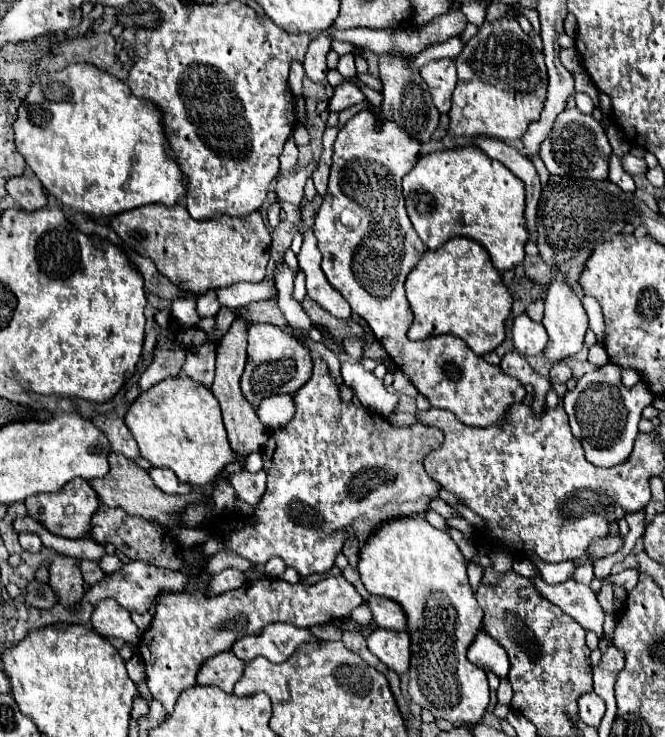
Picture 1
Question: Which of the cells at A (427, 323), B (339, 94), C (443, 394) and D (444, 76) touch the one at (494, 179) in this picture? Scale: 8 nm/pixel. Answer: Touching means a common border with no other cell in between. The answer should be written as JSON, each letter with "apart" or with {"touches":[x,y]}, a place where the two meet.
{"A":{"touches":[476,242]},"B":"apart","C":{"touches":[405,206]},"D":"apart"}

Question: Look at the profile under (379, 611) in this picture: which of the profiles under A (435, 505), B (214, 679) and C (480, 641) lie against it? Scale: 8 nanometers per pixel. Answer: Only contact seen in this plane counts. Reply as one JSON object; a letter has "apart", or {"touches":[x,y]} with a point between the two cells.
{"A":"apart","B":"apart","C":"apart"}

